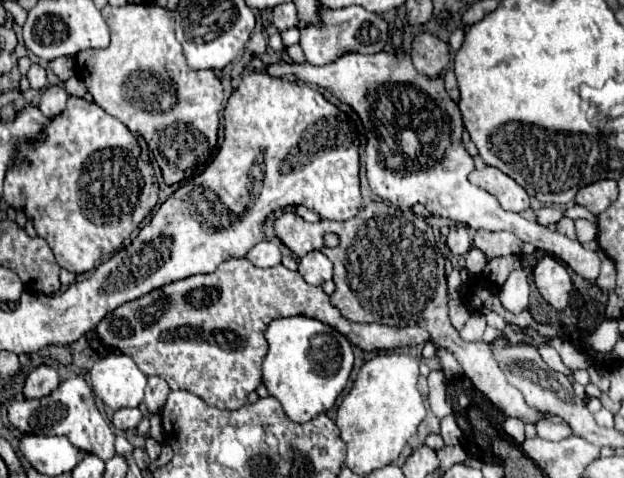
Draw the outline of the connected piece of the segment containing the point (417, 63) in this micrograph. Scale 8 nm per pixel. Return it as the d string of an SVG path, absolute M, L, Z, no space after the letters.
M421 32L413 40L411 60L419 74L423 74L427 78L439 78L451 60L449 46L445 42L441 42L437 36Z

